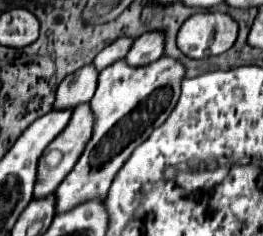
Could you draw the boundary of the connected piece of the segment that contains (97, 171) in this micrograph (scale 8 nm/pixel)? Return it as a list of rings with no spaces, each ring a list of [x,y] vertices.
[[[161,56],[149,66],[129,66],[125,58],[113,62],[99,74],[97,92],[91,100],[91,108],[95,112],[95,130],[93,136],[69,172],[69,176],[57,188],[57,212],[67,212],[81,202],[93,200],[109,192],[117,170],[129,160],[129,154],[149,138],[149,134],[165,122],[171,114],[177,98],[181,94],[181,82],[185,78],[185,66],[177,62],[177,58]]]

